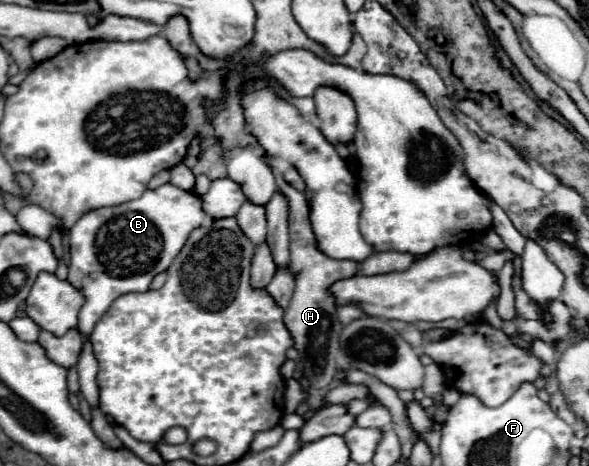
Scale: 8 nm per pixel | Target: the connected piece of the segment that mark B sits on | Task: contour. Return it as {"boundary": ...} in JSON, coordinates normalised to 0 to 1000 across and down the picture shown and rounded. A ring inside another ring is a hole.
{"boundary":[[[290,393],[263,410],[250,406],[236,427],[144,457],[117,496],[121,564],[114,599],[144,633],[131,706],[151,719],[199,637],[253,624],[256,599],[290,569],[321,500],[345,474],[341,427]]]}

